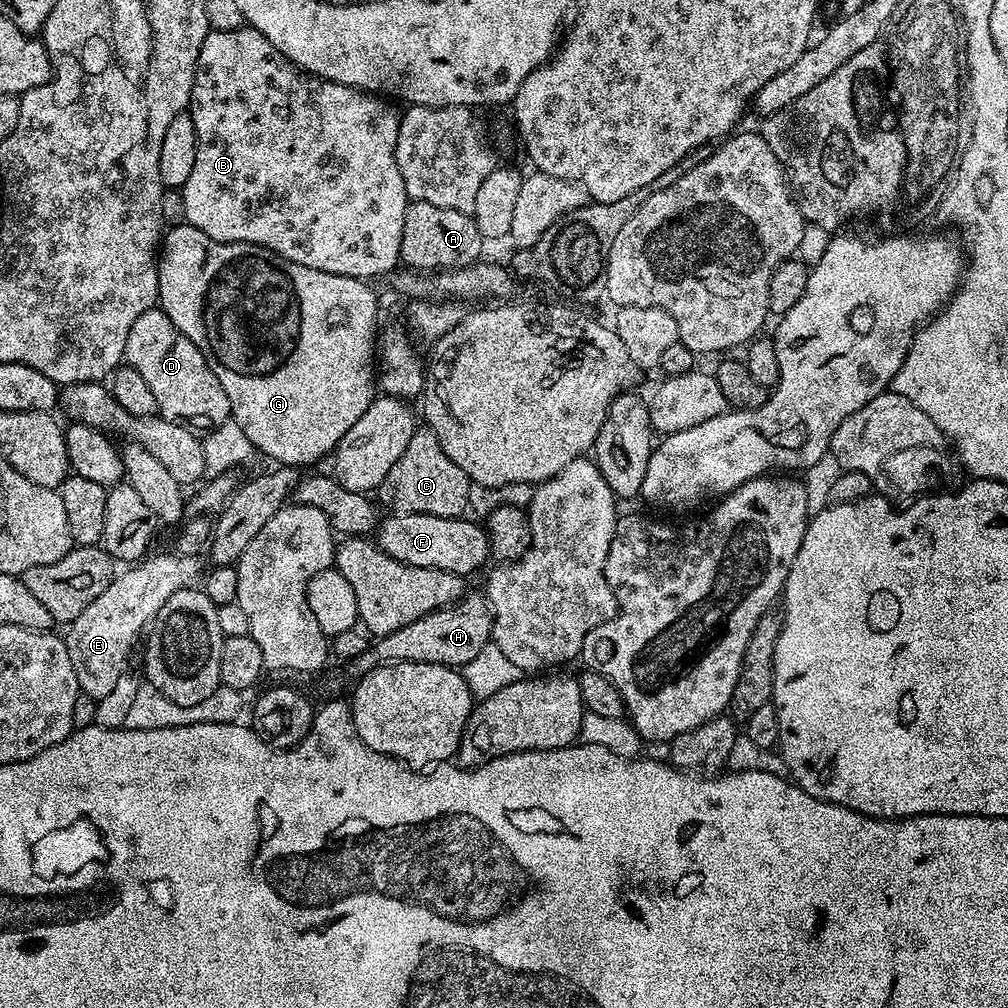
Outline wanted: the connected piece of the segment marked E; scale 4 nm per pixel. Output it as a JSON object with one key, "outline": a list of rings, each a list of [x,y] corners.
{"outline":[[[172,550],[151,556],[113,576],[110,586],[67,625],[64,641],[70,650],[70,662],[74,662],[74,674],[78,674],[80,691],[98,702],[104,702],[119,686],[128,668],[128,655],[136,644],[136,635],[156,619],[158,610],[170,602],[170,594],[193,587],[206,572],[204,556],[178,556]]]}

